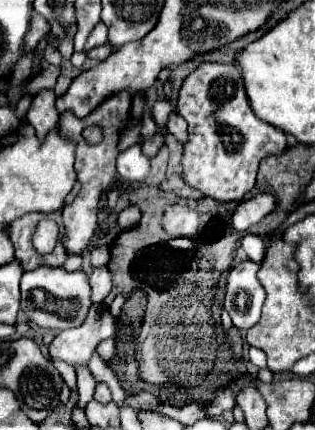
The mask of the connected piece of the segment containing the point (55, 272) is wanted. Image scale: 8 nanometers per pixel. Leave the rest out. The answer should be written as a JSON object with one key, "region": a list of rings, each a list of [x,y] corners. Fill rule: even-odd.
{"region":[[[41,266],[21,278],[21,310],[41,328],[67,330],[81,324],[91,308],[91,286],[85,272],[65,272],[63,268]]]}

